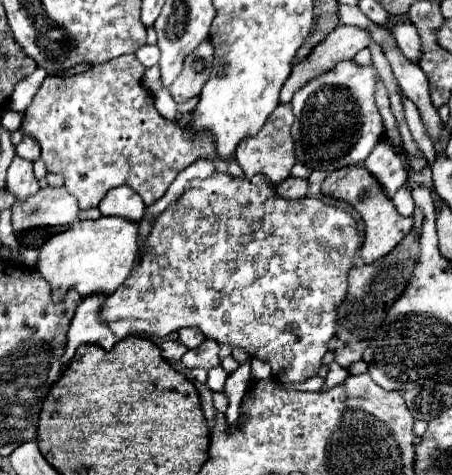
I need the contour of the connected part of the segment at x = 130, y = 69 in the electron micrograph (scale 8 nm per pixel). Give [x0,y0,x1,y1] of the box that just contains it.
[21,55,215,209]

